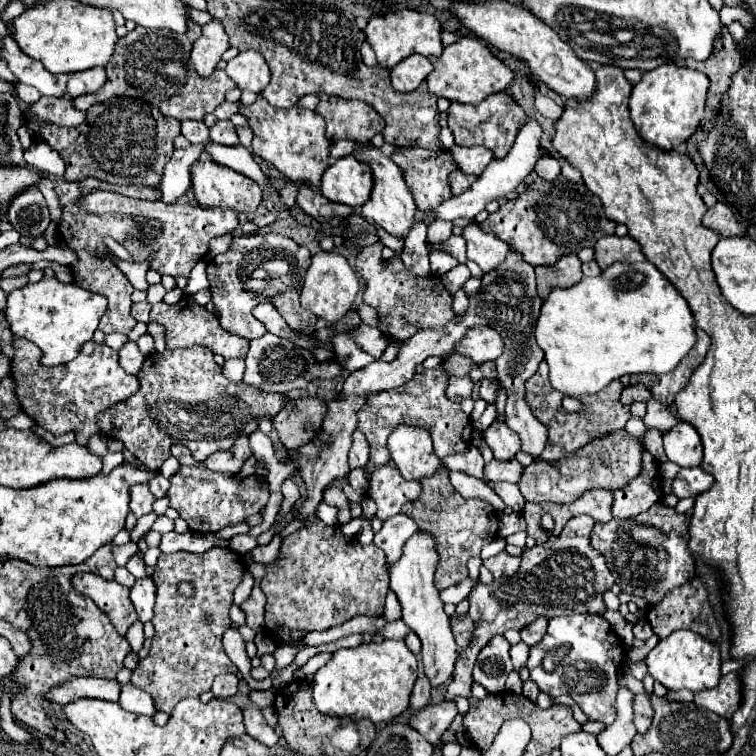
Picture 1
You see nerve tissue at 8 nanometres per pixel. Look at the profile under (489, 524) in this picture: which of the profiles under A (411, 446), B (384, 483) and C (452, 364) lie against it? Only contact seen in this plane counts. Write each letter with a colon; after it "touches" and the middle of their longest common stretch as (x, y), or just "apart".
A: touches (431, 474)
B: touches (415, 498)
C: apart

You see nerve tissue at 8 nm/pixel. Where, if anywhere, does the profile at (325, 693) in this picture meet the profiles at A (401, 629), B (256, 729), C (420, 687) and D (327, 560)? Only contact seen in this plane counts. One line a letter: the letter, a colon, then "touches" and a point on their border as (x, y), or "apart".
A: touches (394, 639)
B: apart
C: touches (411, 692)
D: apart

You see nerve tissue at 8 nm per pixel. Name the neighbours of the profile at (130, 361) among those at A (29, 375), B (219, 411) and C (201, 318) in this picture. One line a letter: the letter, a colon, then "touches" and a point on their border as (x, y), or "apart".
A: touches (124, 368)
B: touches (141, 366)
C: apart

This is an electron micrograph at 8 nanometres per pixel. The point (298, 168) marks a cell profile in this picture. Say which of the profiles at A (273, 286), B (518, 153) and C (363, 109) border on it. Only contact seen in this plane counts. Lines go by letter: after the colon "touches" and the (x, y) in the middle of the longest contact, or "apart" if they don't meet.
A: apart
B: apart
C: touches (325, 126)

